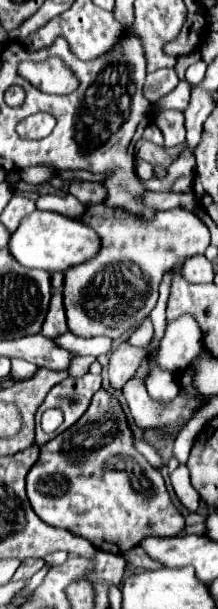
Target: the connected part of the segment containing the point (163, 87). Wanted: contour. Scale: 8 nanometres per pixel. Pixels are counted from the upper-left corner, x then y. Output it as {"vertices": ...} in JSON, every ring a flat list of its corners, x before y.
{"vertices":[[163,68,150,73,144,83,144,97,154,103,164,97,172,87,178,85,178,75,174,68]]}

